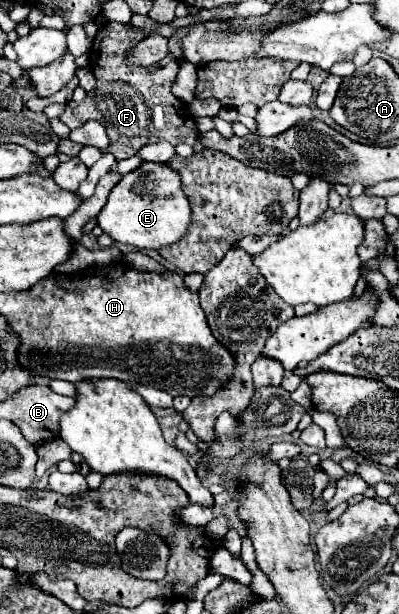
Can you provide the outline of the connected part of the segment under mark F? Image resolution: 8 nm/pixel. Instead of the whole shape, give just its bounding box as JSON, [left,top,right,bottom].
[59,22,199,160]

